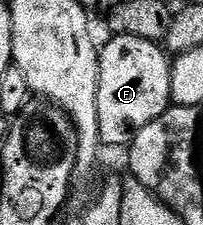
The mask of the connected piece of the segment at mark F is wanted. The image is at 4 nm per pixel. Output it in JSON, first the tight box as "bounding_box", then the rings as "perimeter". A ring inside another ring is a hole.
{"bounding_box":[97,34,172,147],"perimeter":[[[121,34],[110,40],[107,46],[99,49],[97,115],[101,142],[104,146],[127,147],[140,129],[153,123],[153,119],[160,117],[172,104],[171,61],[168,54],[149,39]]]}

